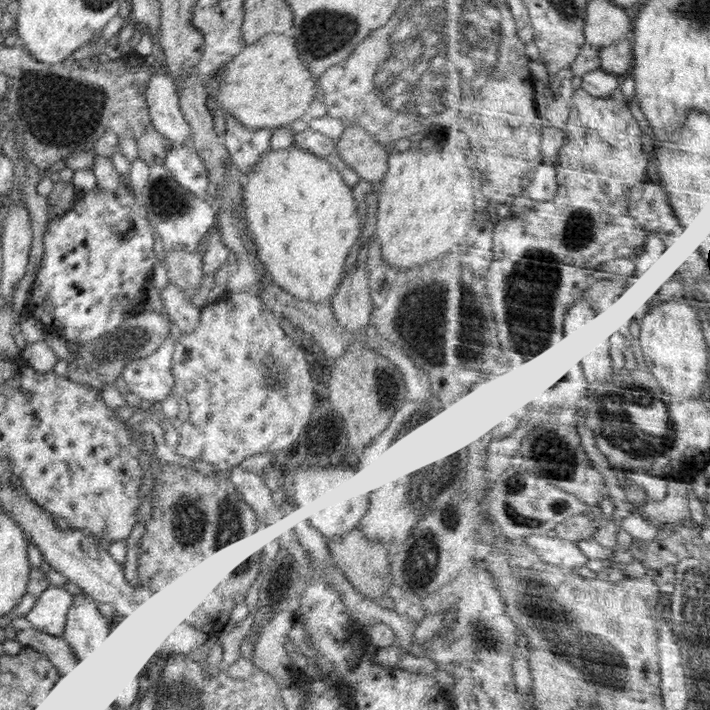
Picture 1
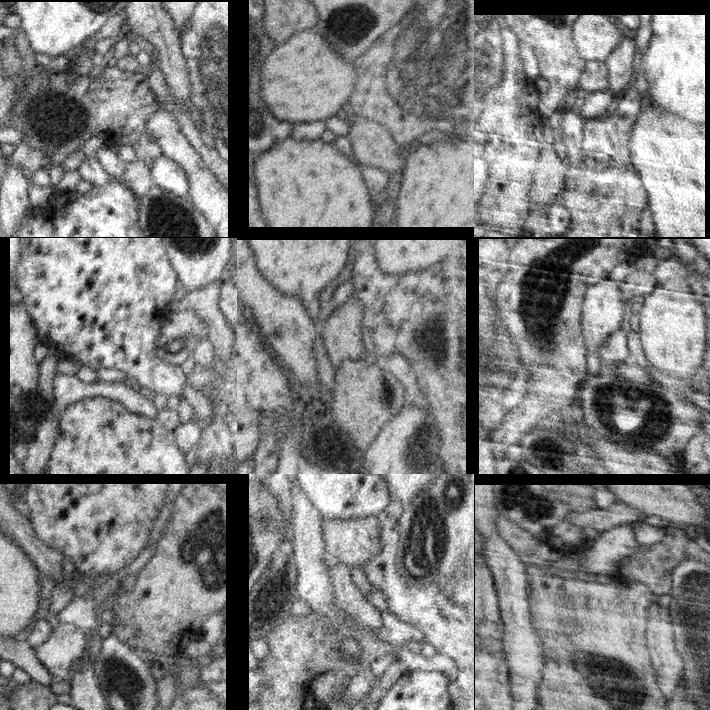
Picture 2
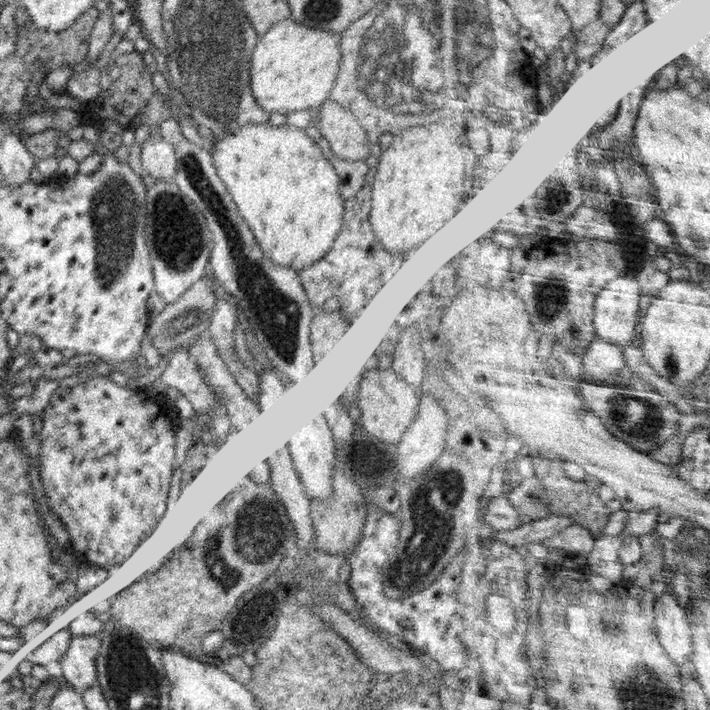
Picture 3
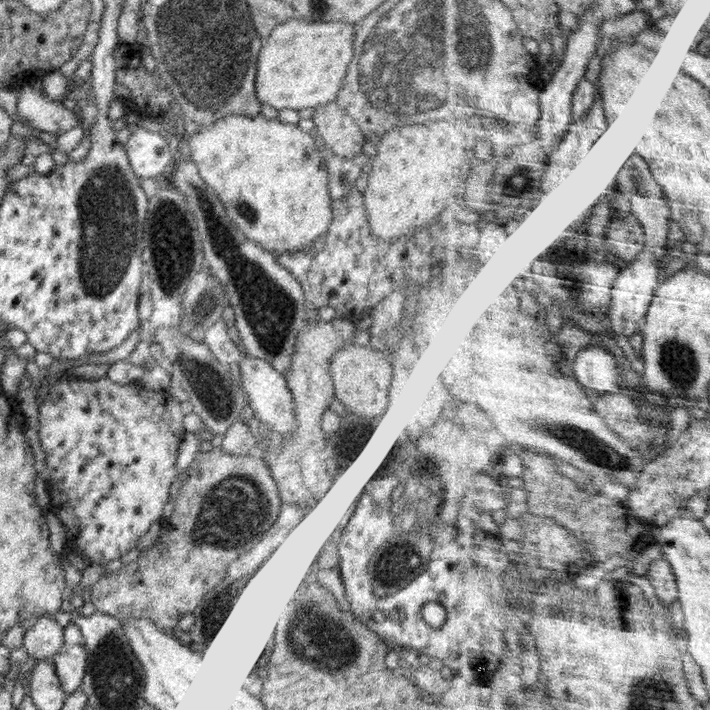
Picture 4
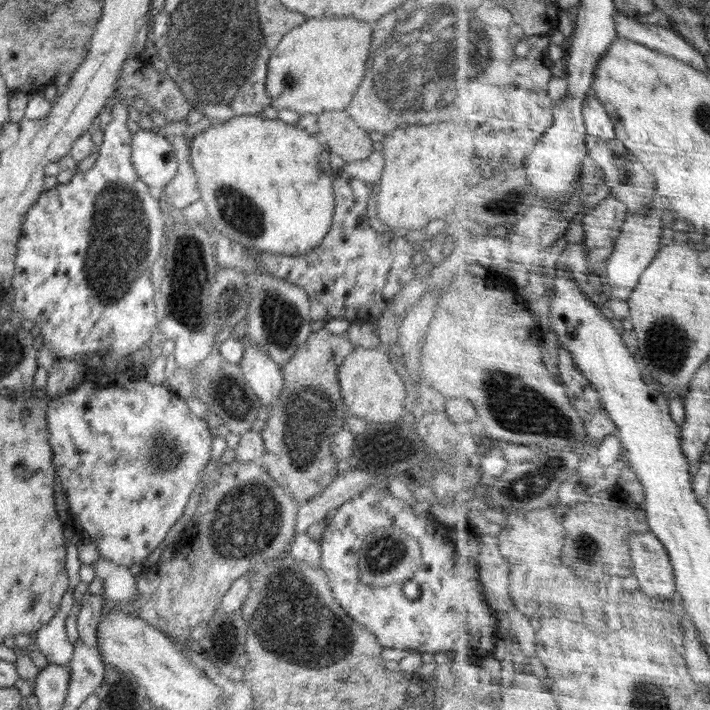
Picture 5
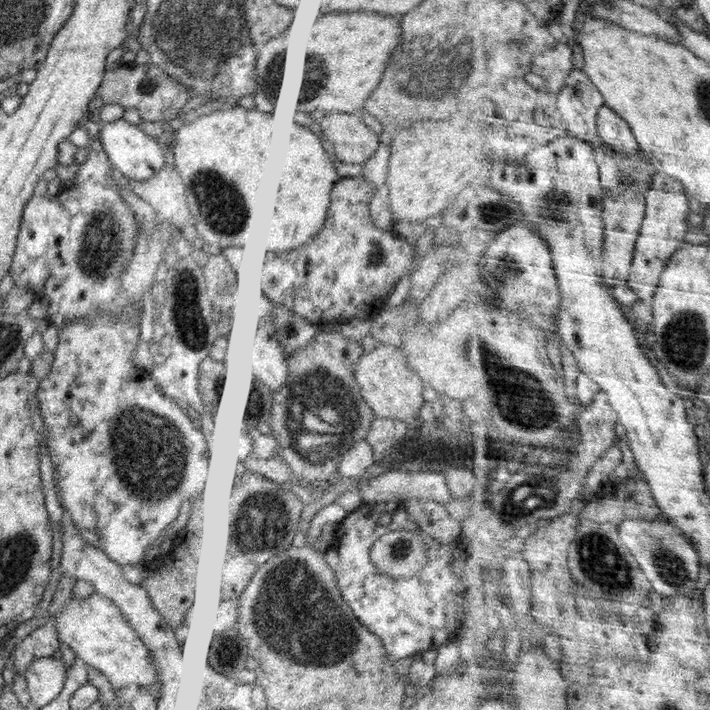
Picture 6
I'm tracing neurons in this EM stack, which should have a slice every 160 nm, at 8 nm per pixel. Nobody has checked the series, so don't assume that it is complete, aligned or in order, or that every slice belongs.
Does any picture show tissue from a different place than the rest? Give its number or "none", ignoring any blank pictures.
none

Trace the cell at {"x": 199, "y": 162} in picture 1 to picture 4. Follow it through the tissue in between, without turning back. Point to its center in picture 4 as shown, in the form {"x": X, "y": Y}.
{"x": 149, "y": 153}

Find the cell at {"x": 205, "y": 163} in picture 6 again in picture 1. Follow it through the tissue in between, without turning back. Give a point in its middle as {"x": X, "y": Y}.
{"x": 303, "y": 219}

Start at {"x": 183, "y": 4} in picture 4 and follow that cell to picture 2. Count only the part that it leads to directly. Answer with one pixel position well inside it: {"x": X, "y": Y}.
{"x": 212, "y": 41}

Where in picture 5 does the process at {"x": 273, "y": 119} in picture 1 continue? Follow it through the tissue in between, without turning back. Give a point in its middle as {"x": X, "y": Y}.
{"x": 318, "y": 68}

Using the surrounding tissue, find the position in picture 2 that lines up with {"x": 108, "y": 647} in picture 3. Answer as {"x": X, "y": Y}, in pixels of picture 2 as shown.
{"x": 95, "y": 654}

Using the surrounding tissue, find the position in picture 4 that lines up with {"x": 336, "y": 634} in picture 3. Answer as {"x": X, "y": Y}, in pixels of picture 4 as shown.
{"x": 340, "y": 634}

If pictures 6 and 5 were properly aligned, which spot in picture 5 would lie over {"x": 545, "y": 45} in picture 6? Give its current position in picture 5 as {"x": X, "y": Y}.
{"x": 529, "y": 42}

